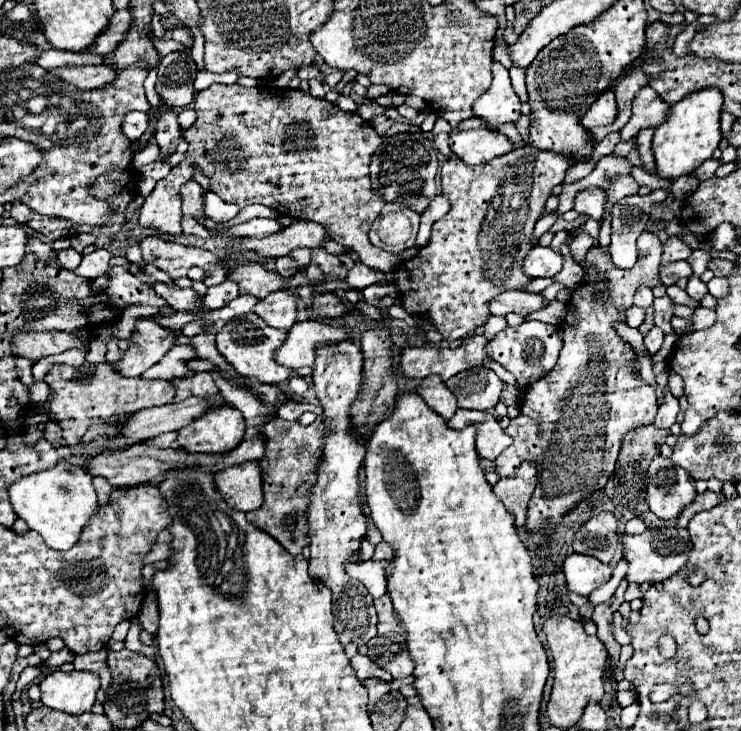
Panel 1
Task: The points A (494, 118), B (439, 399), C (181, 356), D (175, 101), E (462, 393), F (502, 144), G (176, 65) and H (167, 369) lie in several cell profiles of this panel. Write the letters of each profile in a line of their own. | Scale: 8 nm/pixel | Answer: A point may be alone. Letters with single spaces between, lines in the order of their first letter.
A
B
C H
D G
E
F

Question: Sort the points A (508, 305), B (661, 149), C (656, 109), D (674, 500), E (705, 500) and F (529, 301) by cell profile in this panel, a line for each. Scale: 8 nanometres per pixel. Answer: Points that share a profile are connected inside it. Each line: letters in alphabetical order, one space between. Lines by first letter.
A F
B
C
D
E

